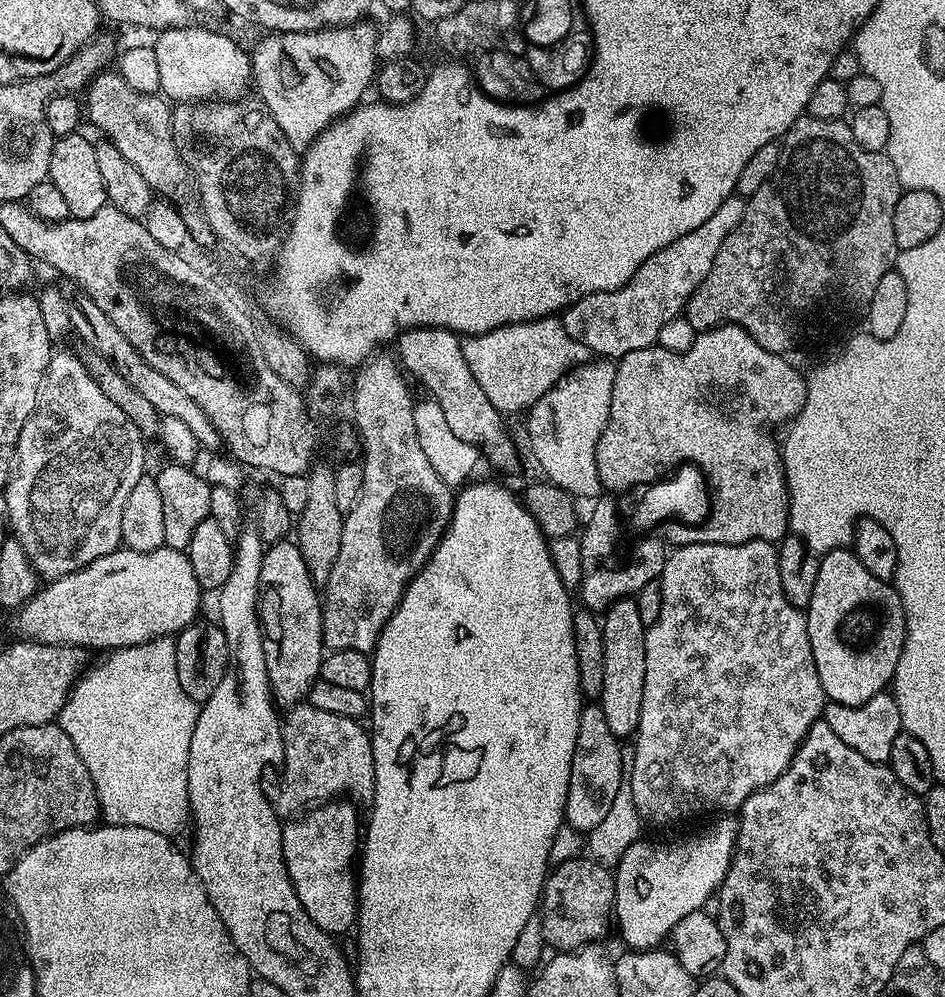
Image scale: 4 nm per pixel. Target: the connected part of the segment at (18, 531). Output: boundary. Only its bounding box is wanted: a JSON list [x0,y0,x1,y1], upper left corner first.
[2,351,146,581]

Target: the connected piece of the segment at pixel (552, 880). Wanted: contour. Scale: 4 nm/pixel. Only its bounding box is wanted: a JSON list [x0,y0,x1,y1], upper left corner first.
[538,858,616,952]

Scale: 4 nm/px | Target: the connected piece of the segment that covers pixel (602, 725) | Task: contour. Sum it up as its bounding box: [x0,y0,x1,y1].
[564,703,622,834]

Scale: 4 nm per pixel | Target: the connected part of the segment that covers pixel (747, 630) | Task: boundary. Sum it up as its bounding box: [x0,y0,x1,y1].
[630,540,826,824]

